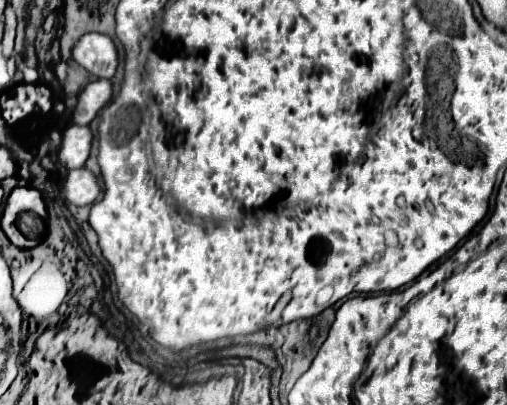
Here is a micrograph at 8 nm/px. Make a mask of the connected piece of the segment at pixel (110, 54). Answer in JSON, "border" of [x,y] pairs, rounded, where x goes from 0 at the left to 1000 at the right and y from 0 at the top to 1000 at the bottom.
{"border":[[[164,84],[140,119],[144,148],[195,193],[223,193],[231,173],[231,119],[207,84]]]}

